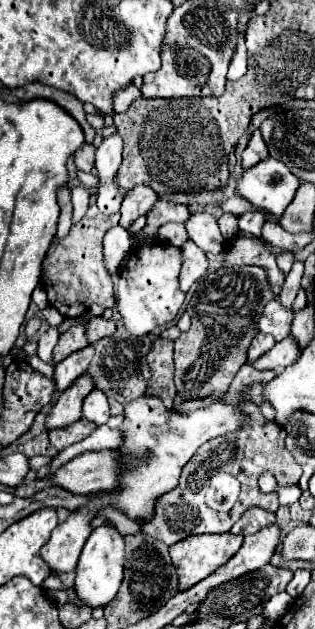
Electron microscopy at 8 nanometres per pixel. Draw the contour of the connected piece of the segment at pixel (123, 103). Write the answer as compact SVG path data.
M134 84L126 86L124 90L120 90L116 94L116 112L126 112L140 96L142 96L142 92Z

